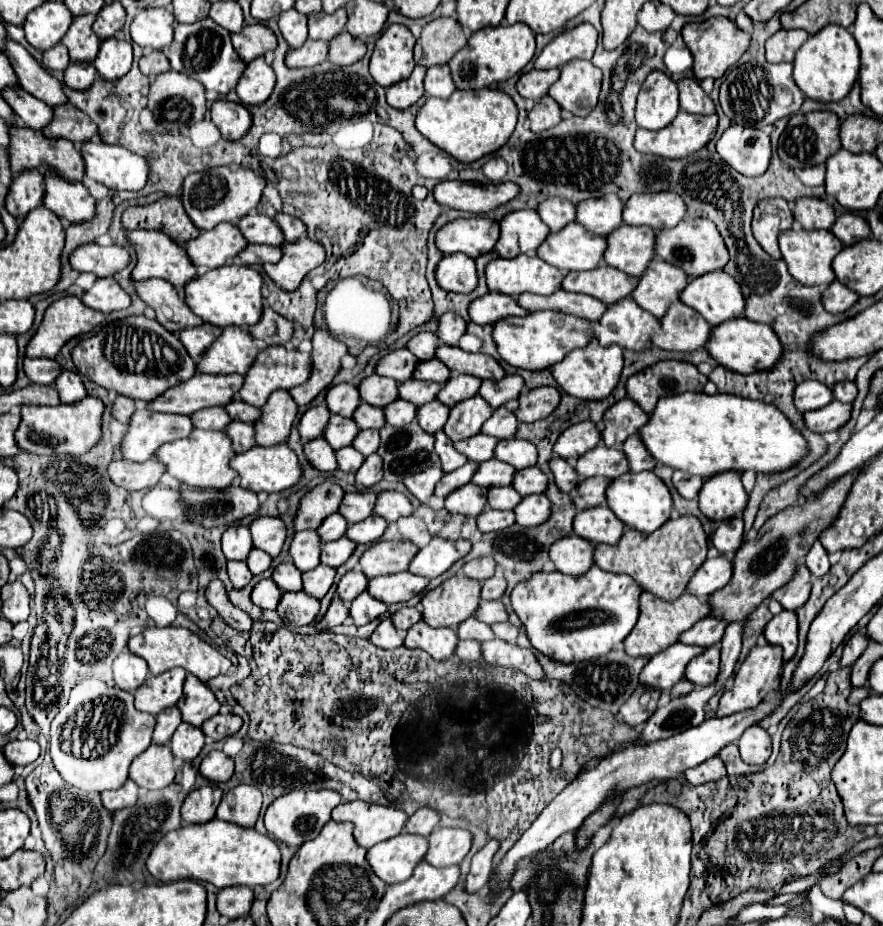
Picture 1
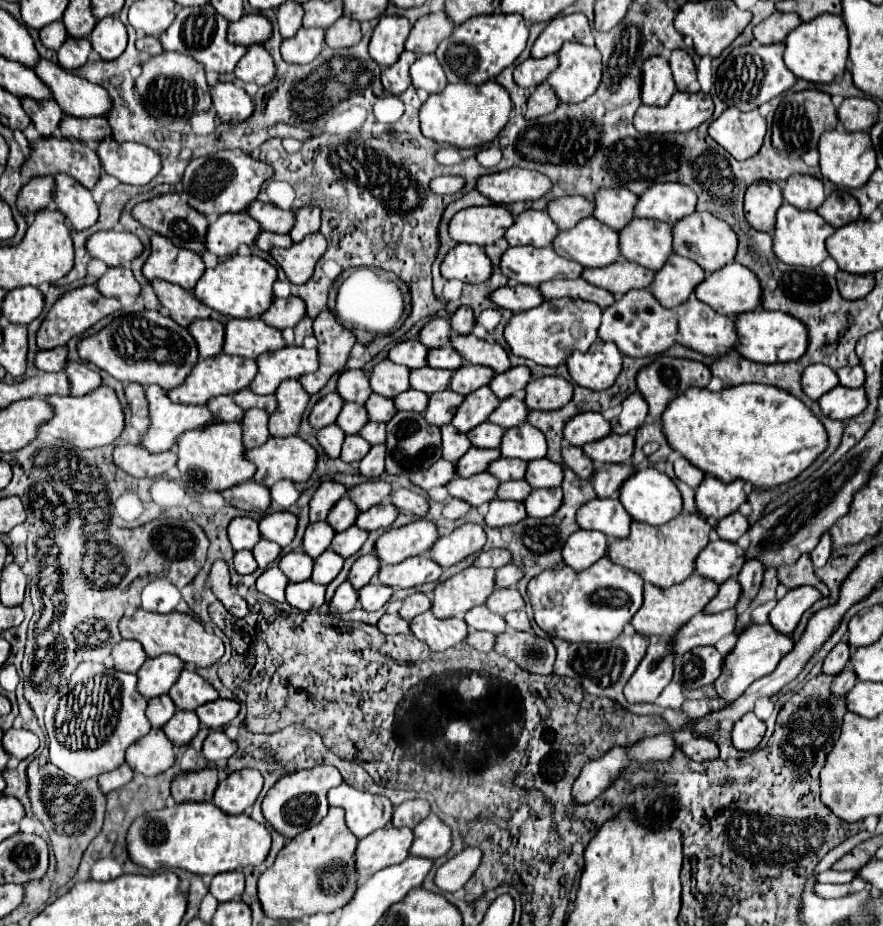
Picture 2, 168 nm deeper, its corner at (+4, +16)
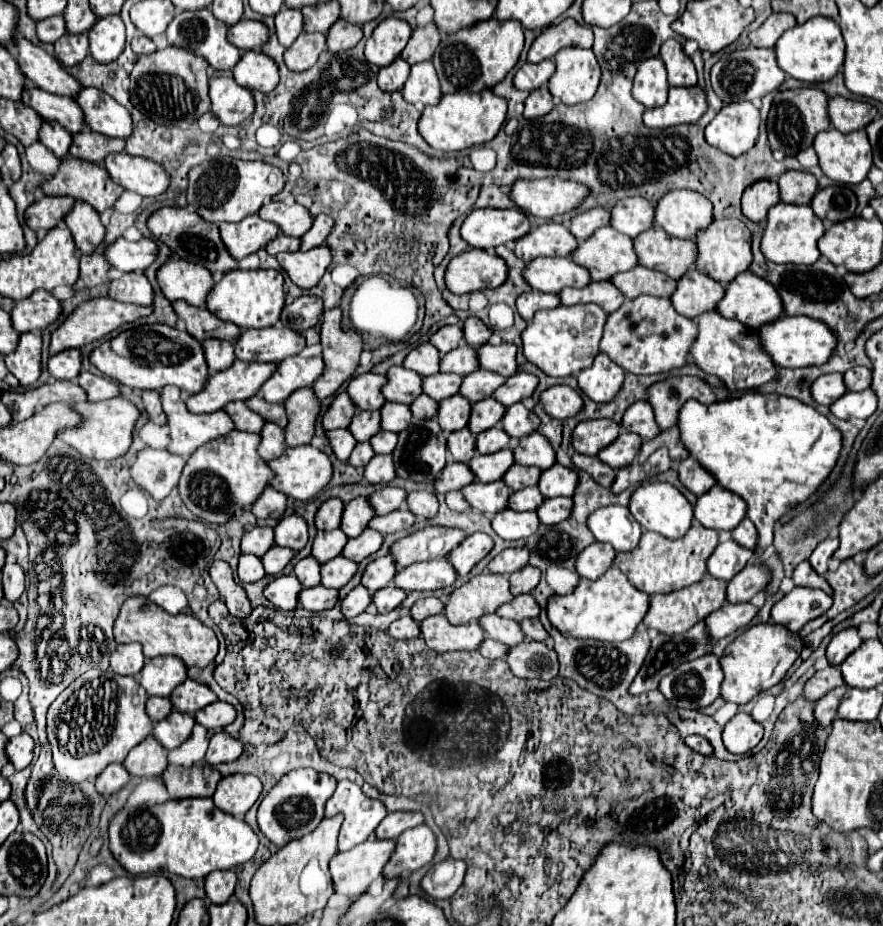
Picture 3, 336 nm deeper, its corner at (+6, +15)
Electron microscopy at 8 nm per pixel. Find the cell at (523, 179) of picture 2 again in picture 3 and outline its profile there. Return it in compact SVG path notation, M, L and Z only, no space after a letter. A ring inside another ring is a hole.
M538 179L518 181L508 195L524 213L552 219L580 207L590 195L590 189L586 189L582 183L564 179Z

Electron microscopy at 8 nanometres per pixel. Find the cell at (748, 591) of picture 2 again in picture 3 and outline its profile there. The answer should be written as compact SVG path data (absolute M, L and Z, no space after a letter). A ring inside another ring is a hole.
M744 393L728 401L716 401L714 405L700 405L690 399L680 409L680 435L682 443L704 465L714 473L720 487L740 495L748 503L748 519L758 529L758 547L754 549L754 561L762 551L772 545L772 527L796 505L808 501L818 487L830 477L842 449L842 433L836 429L820 411L814 407L794 401L792 397L782 395L762 395L762 393Z

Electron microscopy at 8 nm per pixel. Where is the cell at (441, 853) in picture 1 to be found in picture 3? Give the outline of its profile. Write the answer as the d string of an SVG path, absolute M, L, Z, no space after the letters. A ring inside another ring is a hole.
M418 825L410 831L404 831L398 841L396 849L386 863L384 877L404 877L432 861L436 853L436 835L430 827Z

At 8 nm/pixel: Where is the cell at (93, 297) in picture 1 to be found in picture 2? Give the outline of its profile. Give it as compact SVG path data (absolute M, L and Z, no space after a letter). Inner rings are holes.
M108 268L104 272L104 276L98 278L96 288L100 294L114 296L114 298L120 298L122 294L138 296L138 292L140 292L140 284L132 276L130 268Z

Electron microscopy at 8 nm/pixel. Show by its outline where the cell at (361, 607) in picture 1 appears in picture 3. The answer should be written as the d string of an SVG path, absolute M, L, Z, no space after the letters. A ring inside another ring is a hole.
M388 585L388 587L380 589L380 591L376 591L372 599L374 599L374 605L376 605L378 613L388 613L388 611L400 607L402 601L406 599L406 595L408 595L406 591L398 589L394 585Z

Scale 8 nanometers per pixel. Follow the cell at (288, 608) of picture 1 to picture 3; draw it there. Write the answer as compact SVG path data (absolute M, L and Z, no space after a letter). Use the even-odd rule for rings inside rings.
M312 587L312 589L302 589L302 593L298 595L298 603L300 607L304 607L306 611L312 613L320 613L326 609L332 609L338 603L338 589L328 589L328 587Z

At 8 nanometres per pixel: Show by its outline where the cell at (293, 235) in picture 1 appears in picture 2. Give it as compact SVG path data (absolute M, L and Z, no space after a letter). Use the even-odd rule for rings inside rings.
M302 206L302 208L294 210L294 216L296 216L296 224L292 226L292 232L290 232L290 238L294 242L300 242L306 234L318 232L318 228L320 228L320 208Z

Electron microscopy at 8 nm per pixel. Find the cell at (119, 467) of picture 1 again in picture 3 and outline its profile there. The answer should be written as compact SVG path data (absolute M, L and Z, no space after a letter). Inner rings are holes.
M144 449L138 453L130 473L144 491L160 501L178 485L184 465L186 459L180 455L172 455L160 449Z

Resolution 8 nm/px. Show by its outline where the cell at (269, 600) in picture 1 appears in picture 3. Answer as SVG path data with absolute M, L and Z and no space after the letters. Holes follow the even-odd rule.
M292 575L276 577L266 589L264 597L282 611L294 611L298 607L298 593L302 591L302 583Z

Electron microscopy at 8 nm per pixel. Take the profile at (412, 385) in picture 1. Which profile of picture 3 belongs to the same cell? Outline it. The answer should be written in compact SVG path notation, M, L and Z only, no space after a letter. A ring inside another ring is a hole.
M436 373L424 377L424 393L434 401L442 401L444 397L456 395L460 391L460 385L462 385L462 377L452 373Z

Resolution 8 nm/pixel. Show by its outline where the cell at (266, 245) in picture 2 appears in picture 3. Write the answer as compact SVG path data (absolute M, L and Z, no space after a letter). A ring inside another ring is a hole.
M284 233L278 239L274 239L272 243L266 245L266 251L270 255L278 255L282 251L298 251L298 249L300 249L300 239L290 237L290 235L284 235Z

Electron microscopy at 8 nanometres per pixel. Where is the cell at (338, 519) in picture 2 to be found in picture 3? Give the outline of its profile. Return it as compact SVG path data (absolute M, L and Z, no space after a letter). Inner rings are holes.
M356 497L350 503L346 503L340 529L348 537L358 537L368 527L368 523L374 515L376 515L376 511L368 503L368 497Z

